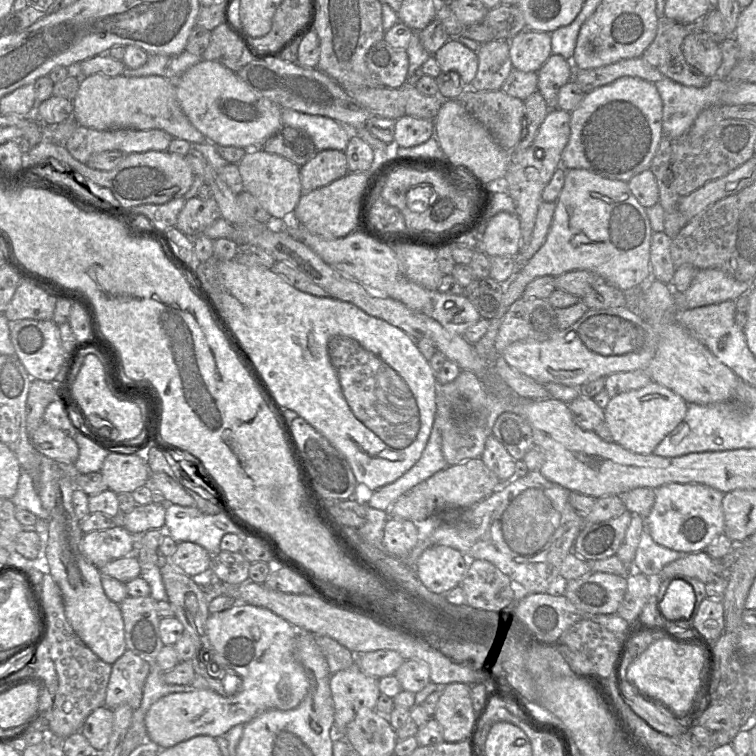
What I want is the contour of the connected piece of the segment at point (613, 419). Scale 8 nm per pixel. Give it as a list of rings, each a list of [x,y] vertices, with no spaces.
[[[652,381],[648,385],[610,398],[604,408],[605,421],[615,443],[637,454],[651,454],[656,446],[684,419],[688,403],[667,387]]]

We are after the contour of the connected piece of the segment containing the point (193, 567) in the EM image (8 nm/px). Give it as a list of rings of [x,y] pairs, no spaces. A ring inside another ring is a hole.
[[[178,542],[176,551],[166,558],[188,576],[211,573],[212,556],[197,543]]]

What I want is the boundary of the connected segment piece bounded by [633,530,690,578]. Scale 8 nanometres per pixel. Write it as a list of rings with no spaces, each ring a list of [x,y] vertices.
[[[643,531],[633,560],[633,568],[648,578],[657,578],[661,569],[690,553],[678,552],[657,544],[648,531]]]

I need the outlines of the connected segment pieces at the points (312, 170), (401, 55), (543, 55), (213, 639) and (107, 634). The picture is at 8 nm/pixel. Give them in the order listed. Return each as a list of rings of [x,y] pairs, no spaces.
[[[335,149],[317,151],[307,163],[300,167],[302,194],[326,186],[348,173],[347,157],[343,151]]]
[[[382,40],[369,49],[365,61],[381,86],[400,89],[407,83],[409,59],[406,50],[395,49]]]
[[[525,29],[510,41],[510,59],[514,69],[538,72],[552,54],[550,33]]]
[[[236,603],[231,608],[212,613],[207,619],[207,635],[212,645],[212,656],[207,654],[209,675],[226,687],[226,682],[238,677],[240,686],[233,694],[223,695],[213,689],[195,689],[171,693],[154,702],[145,716],[147,737],[161,749],[170,748],[198,735],[214,738],[225,735],[233,726],[246,724],[269,709],[291,710],[297,707],[310,689],[310,681],[302,664],[295,659],[298,629],[271,610],[247,603]]]
[[[69,476],[61,477],[56,483],[56,505],[49,514],[49,535],[46,547],[48,572],[58,584],[64,603],[66,618],[80,639],[104,662],[113,664],[123,655],[127,647],[124,637],[124,621],[119,604],[111,601],[104,592],[102,574],[97,566],[89,562],[80,551],[83,532],[73,507],[73,493],[77,488]]]

